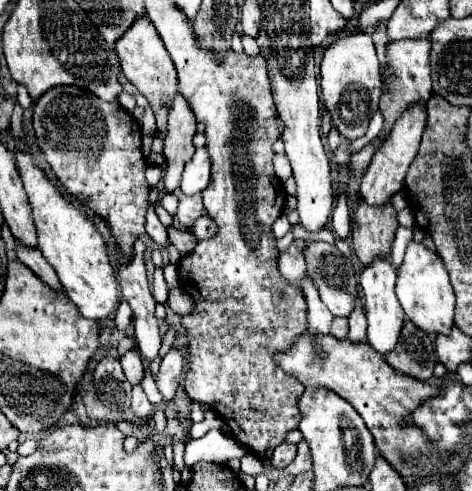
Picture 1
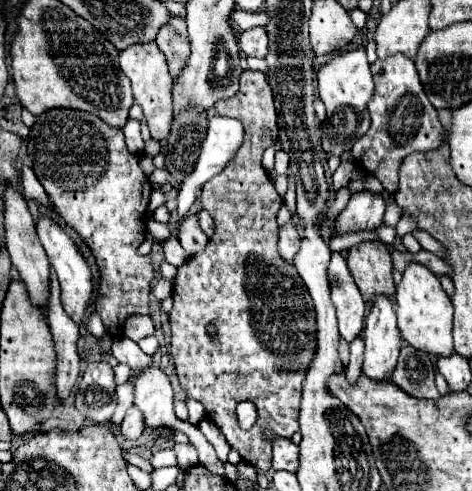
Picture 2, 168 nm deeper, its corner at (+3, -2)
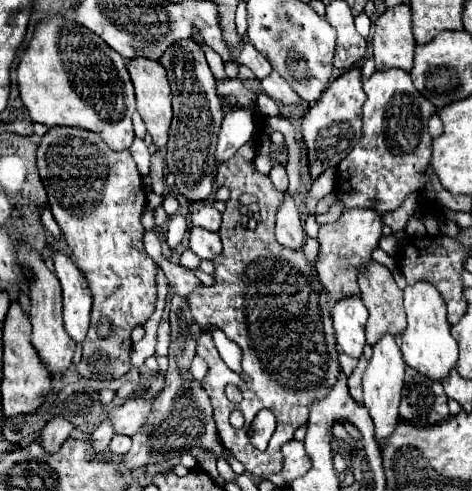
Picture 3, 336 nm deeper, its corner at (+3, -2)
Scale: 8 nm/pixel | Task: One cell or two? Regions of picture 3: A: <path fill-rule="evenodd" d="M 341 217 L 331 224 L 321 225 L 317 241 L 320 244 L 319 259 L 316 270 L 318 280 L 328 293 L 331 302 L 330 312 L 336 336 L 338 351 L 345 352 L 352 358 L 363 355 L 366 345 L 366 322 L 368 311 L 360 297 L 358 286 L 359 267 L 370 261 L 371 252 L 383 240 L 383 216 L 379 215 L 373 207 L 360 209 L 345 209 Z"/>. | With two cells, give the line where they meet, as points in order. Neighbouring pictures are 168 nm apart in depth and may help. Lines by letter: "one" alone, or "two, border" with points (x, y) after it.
A: two, border (359, 295), (344, 295), (332, 303)

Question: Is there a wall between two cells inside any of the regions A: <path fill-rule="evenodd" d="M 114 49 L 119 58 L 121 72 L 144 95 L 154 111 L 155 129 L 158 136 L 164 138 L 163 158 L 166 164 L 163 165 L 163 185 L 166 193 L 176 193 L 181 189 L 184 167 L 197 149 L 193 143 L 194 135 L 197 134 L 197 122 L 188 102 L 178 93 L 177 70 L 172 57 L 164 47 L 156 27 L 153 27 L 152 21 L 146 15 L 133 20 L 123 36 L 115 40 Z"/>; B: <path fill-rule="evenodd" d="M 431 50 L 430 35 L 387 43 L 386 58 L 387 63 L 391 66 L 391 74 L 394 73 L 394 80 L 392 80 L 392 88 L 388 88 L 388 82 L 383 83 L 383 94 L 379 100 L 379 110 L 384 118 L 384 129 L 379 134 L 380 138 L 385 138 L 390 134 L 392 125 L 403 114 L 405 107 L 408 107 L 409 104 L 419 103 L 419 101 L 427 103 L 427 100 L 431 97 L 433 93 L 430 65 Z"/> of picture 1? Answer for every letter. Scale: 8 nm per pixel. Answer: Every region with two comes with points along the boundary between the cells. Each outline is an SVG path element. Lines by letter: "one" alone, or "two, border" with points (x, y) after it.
A: two, border (177, 92), (168, 110), (164, 137)
B: one

